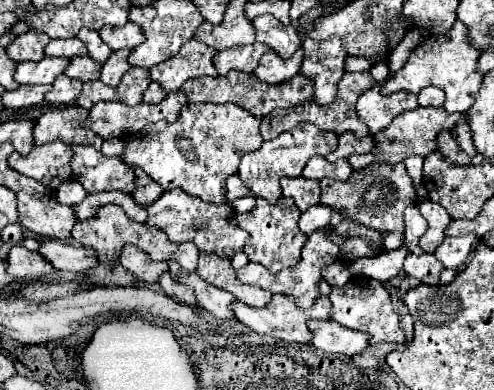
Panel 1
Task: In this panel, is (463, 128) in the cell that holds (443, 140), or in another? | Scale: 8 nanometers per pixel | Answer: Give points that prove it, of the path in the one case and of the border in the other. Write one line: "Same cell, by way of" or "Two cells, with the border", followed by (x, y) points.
Two cells, with the border (451, 130), (460, 149), (467, 153), (468, 157), (475, 160)

